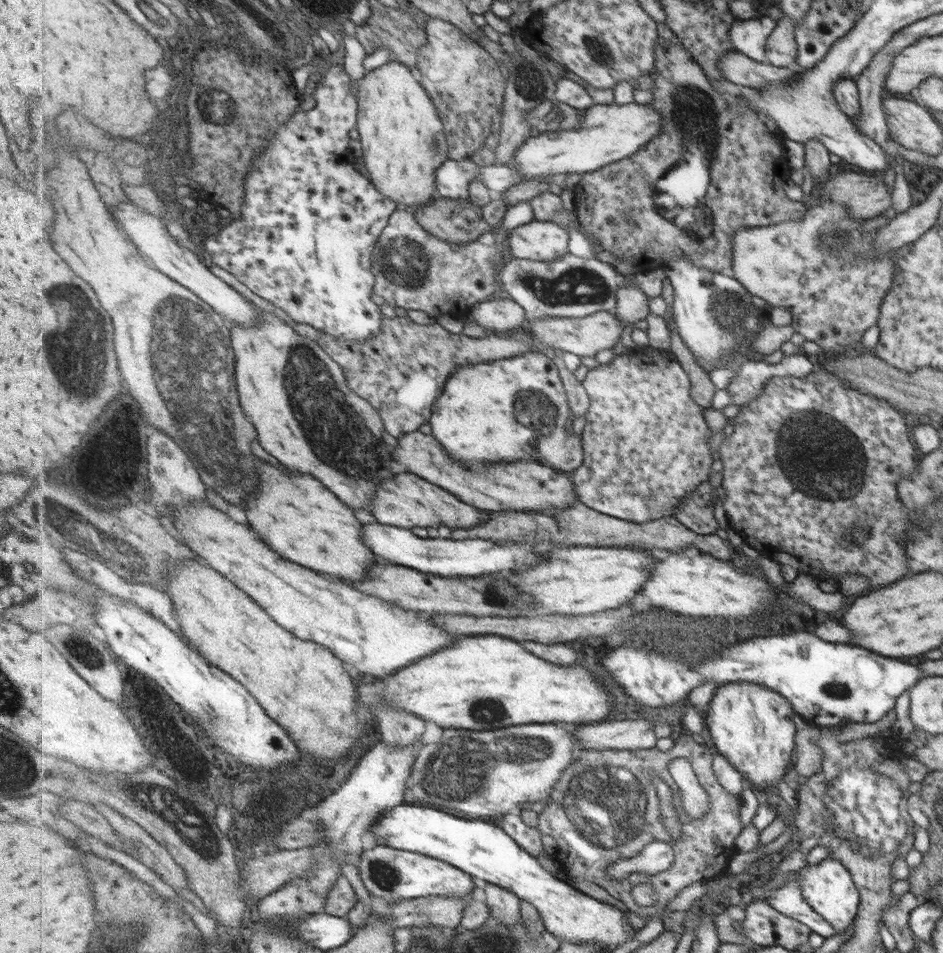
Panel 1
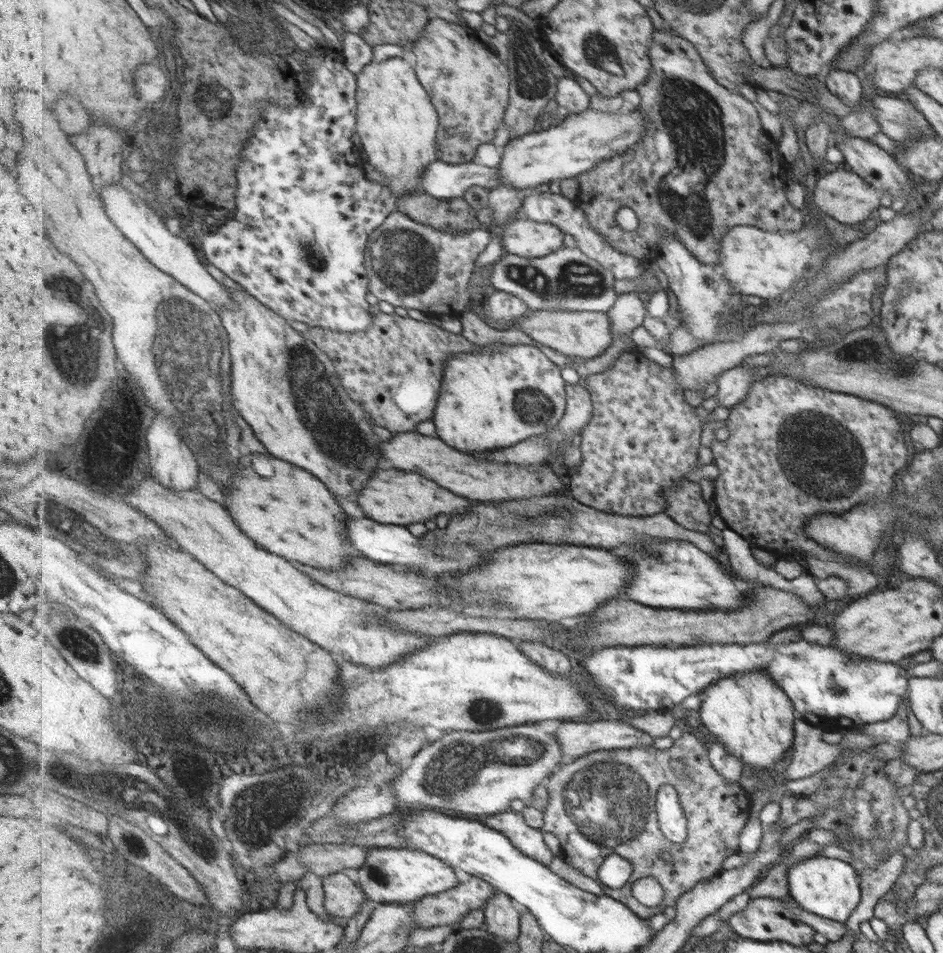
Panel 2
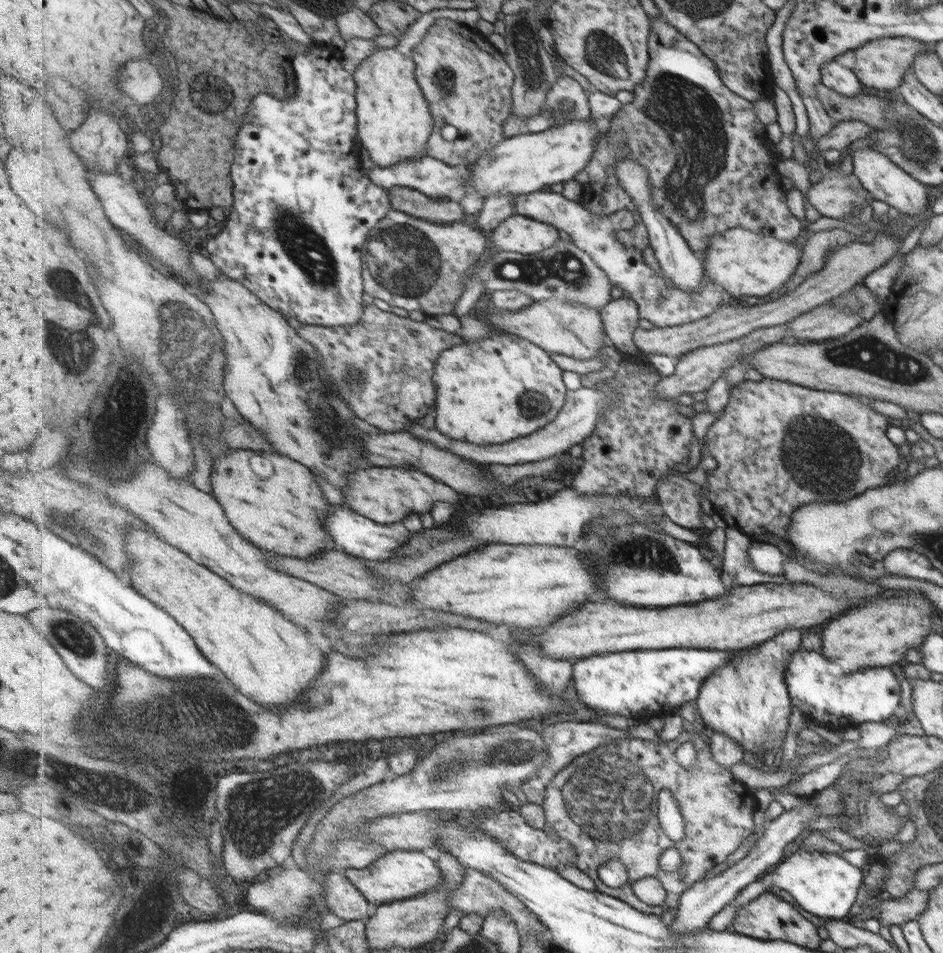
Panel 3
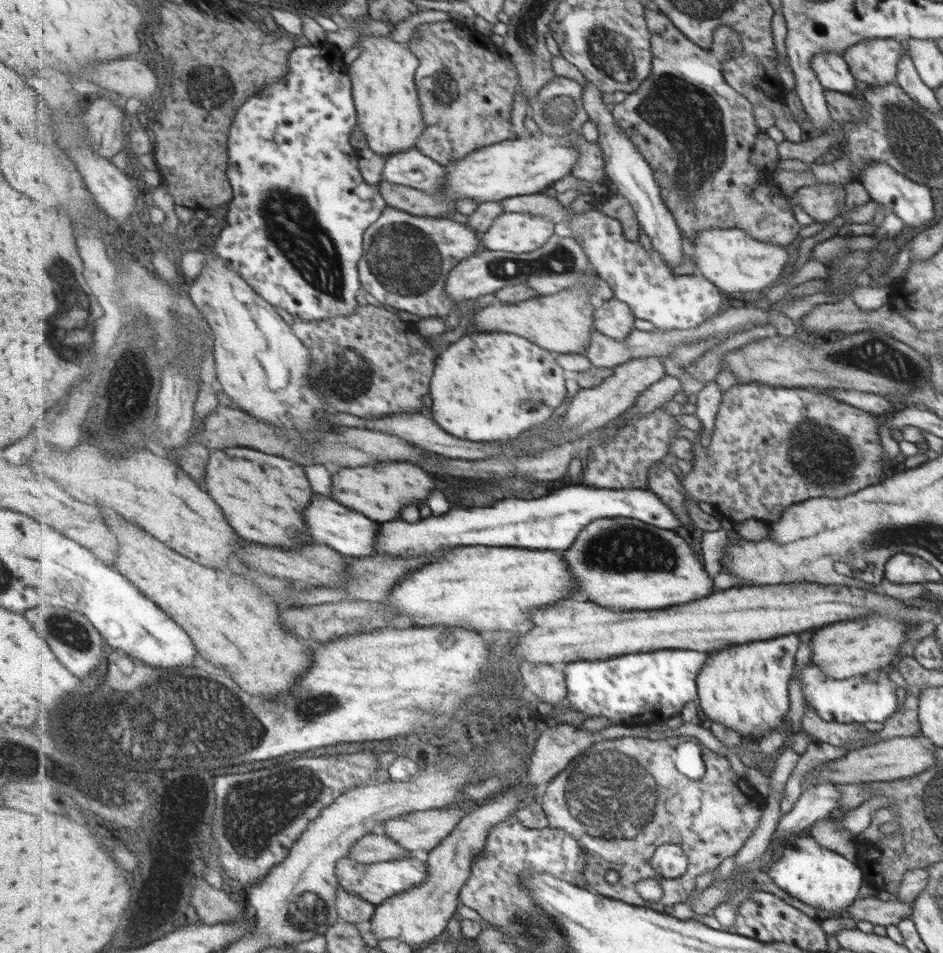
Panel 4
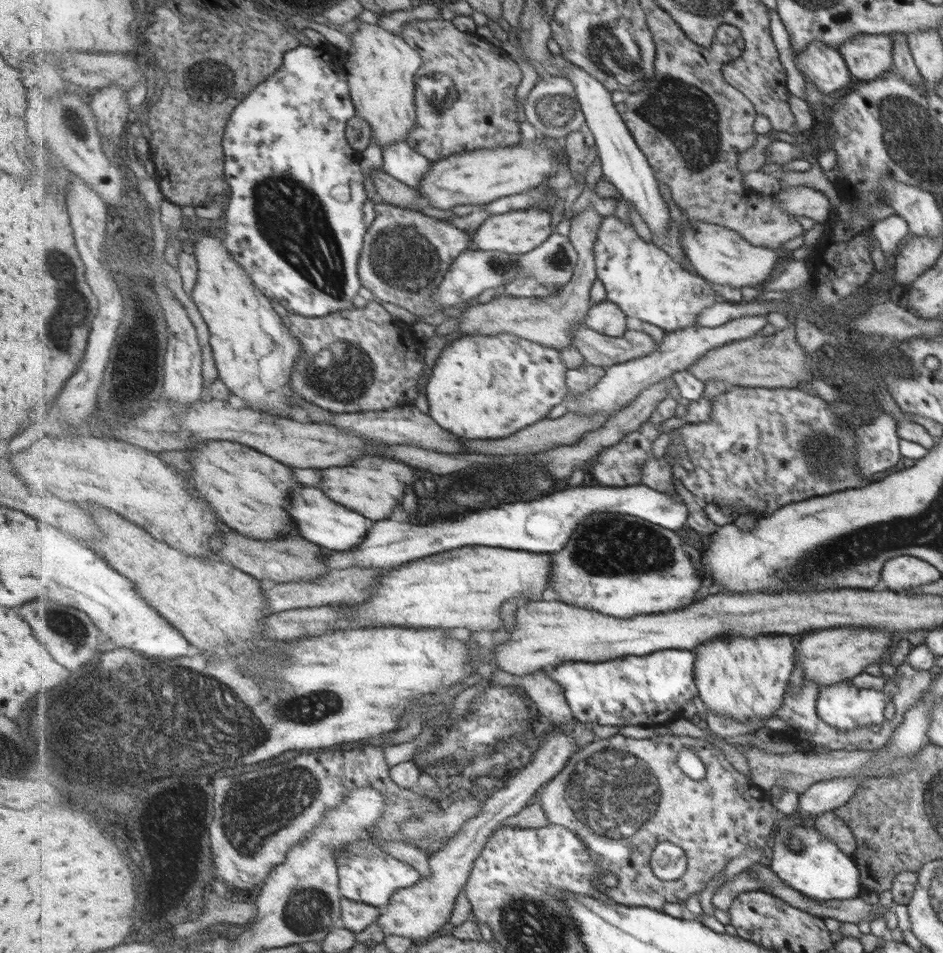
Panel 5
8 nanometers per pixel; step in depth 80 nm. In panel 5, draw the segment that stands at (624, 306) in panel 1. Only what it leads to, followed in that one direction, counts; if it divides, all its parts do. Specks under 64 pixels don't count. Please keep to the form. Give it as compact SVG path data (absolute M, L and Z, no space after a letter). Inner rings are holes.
M603 300L592 305L585 324L607 336L623 337L627 330L627 314L618 304Z

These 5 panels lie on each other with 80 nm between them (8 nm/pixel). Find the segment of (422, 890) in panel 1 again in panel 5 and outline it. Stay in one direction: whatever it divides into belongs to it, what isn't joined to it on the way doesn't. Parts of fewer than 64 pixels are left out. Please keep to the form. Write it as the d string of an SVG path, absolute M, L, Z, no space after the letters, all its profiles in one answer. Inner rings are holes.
M365 836L349 844L345 850L339 850L336 854L336 863L342 896L380 908L385 908L397 890L412 887L423 878L422 874L408 861L402 861L389 851L369 844Z

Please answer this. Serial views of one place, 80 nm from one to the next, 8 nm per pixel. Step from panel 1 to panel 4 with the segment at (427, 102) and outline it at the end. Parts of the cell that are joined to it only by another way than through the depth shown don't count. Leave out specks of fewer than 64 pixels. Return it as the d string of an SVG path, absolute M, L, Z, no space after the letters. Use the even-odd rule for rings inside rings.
M365 35L358 42L360 55L349 66L358 124L367 135L368 148L387 160L399 152L417 148L417 138L426 129L420 90L416 84L420 57L410 49L409 44L395 42L391 36Z

